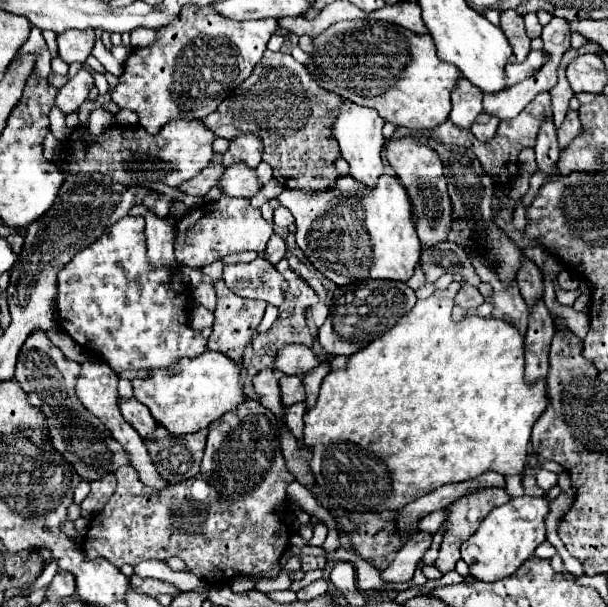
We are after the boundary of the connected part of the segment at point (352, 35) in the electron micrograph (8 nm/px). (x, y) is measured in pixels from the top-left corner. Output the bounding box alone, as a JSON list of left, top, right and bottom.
[305,19,461,131]

